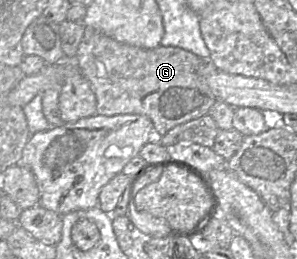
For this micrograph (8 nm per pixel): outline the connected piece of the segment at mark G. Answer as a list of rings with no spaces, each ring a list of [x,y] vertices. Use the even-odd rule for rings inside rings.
[[[87,26],[75,57],[78,71],[89,81],[95,93],[97,115],[138,114],[147,116],[153,122],[155,137],[165,135],[177,125],[208,115],[211,107],[218,101],[197,73],[198,68],[206,61],[208,59],[178,47],[160,45],[154,49],[144,49],[129,46]]]

